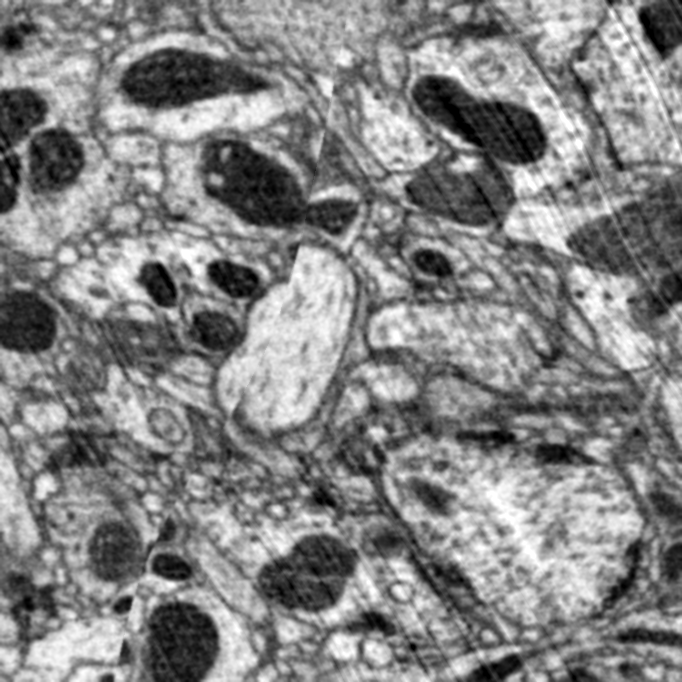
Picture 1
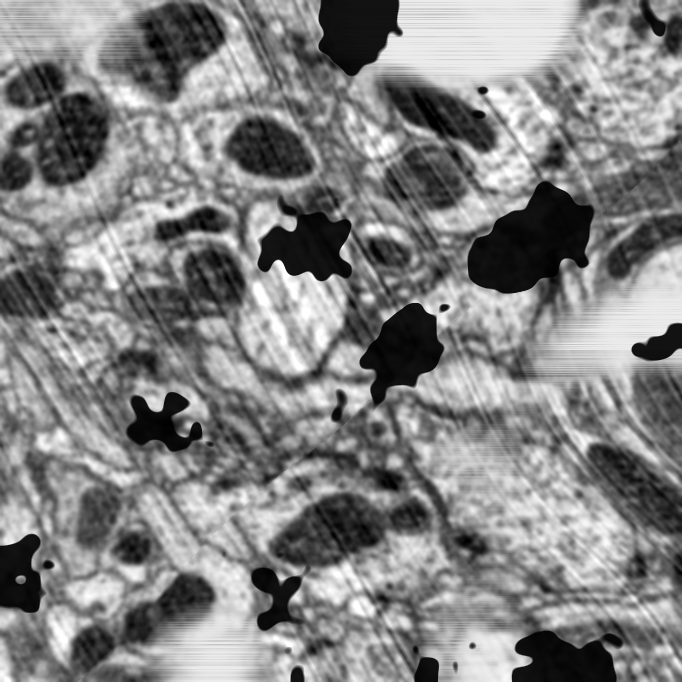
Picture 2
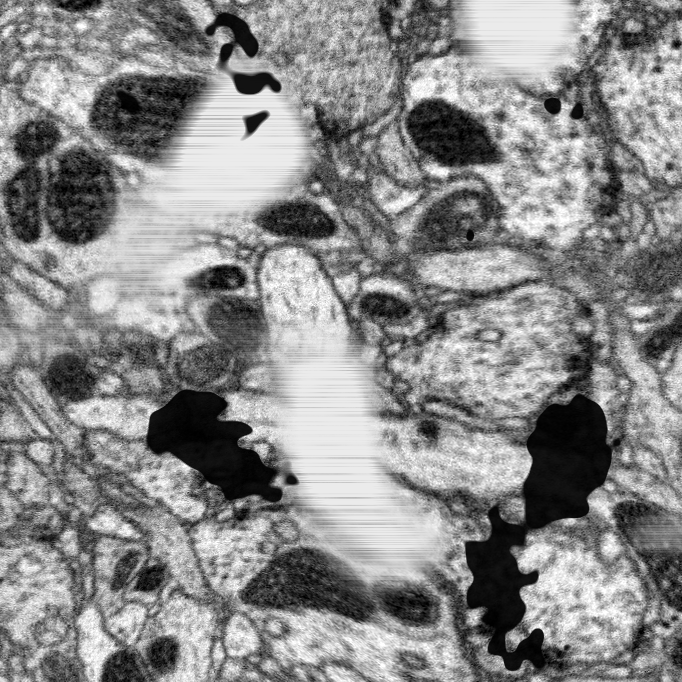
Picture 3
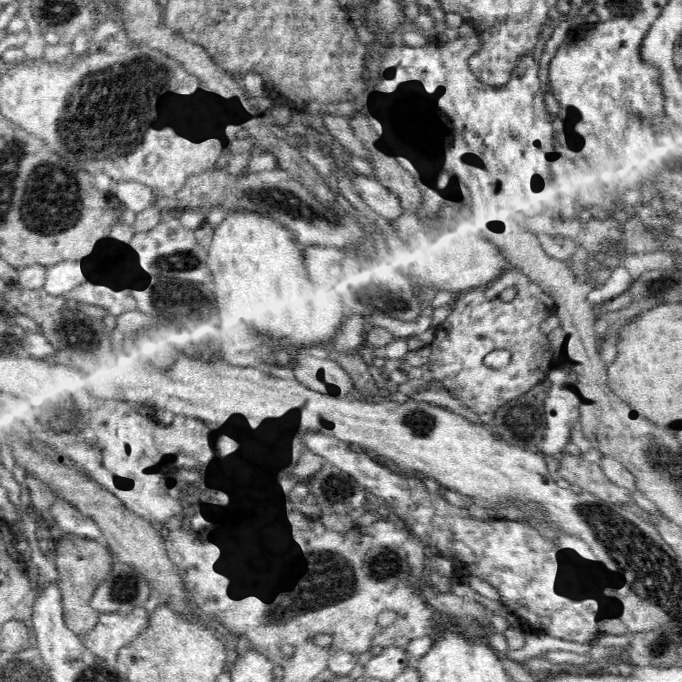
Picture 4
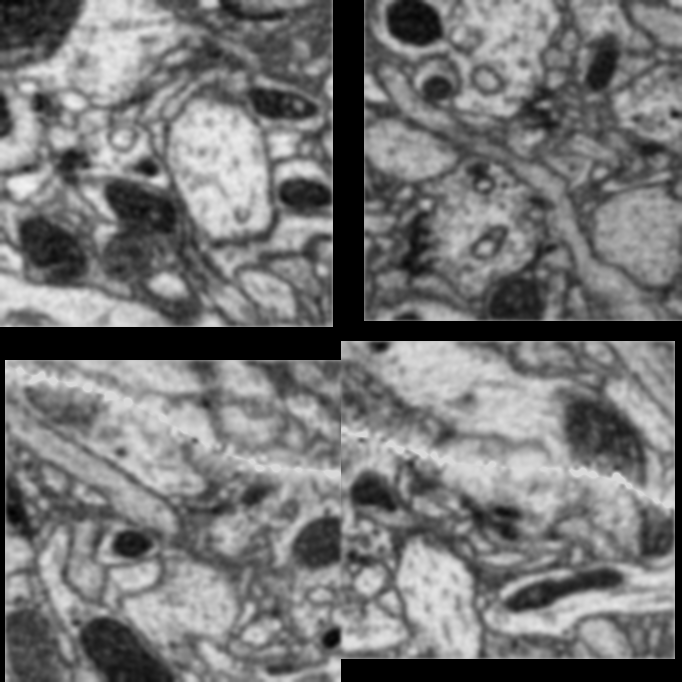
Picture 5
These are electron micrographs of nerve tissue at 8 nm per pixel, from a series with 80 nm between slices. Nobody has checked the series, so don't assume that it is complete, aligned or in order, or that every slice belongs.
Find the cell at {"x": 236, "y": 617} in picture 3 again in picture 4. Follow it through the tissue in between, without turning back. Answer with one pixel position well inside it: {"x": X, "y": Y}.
{"x": 253, "y": 674}

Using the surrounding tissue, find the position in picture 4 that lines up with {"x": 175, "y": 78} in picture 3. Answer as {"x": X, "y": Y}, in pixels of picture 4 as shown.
{"x": 125, "y": 60}

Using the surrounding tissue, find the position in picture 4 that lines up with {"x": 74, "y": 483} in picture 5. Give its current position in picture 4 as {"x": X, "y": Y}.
{"x": 69, "y": 514}

